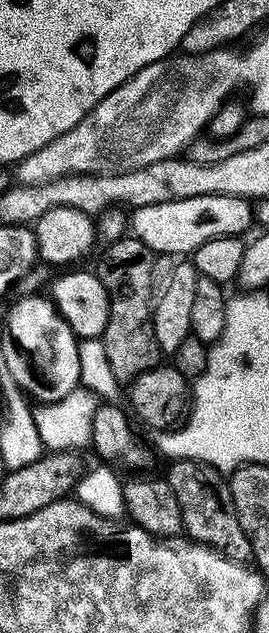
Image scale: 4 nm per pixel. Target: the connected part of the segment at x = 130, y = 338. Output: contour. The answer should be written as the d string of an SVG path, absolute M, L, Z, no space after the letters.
M125 235L113 241L111 244L103 246L104 254L100 257L100 262L94 266L96 278L106 287L106 295L110 303L110 315L106 323L106 331L102 338L107 362L110 363L110 370L120 383L131 382L138 373L145 373L161 364L162 352L155 339L153 315L153 299L150 291L150 275L154 271L156 257L150 247L143 245L139 239L131 235Z

